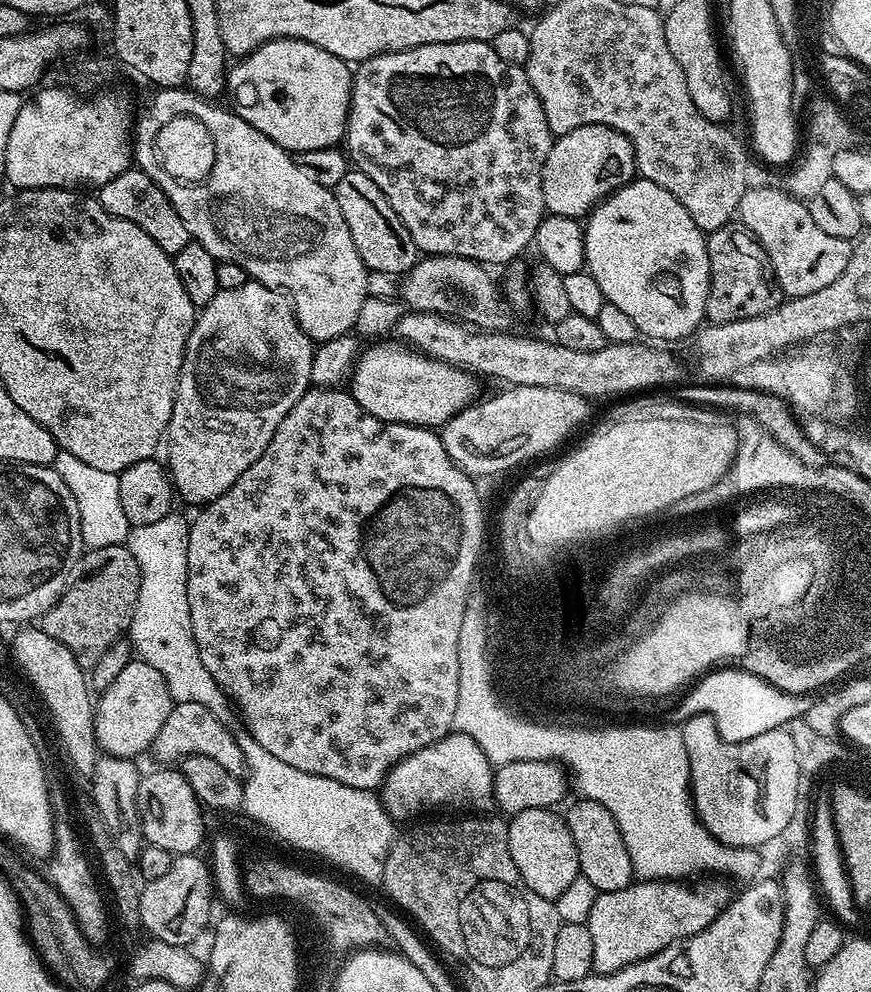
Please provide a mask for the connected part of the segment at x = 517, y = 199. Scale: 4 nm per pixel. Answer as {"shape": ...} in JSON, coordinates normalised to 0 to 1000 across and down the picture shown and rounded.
{"shape":[[[559,40],[486,44],[460,52],[439,52],[435,56],[426,56],[408,66],[404,102],[400,108],[400,126],[394,140],[394,144],[400,145],[397,156],[408,172],[420,175],[420,179],[425,179],[425,183],[429,183],[429,188],[434,188],[434,192],[443,196],[443,204],[452,208],[452,216],[462,220],[462,228],[471,232],[471,240],[475,240],[479,255],[493,258],[529,258],[557,268],[586,265],[602,249],[611,246],[618,224],[622,224],[627,216],[622,200],[622,167],[627,163],[627,155],[631,155],[635,140],[620,100],[613,95],[600,68],[576,63],[576,58],[567,54],[565,45]]]}

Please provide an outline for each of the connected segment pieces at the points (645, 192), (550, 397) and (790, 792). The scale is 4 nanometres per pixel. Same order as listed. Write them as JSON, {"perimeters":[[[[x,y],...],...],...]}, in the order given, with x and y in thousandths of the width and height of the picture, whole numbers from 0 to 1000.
{"perimeters":[[[[728,179],[722,185],[715,185],[715,188],[707,191],[701,198],[697,198],[695,202],[690,202],[689,205],[675,215],[673,225],[670,226],[670,251],[673,252],[670,269],[682,280],[682,284],[687,284],[687,289],[691,291],[695,303],[713,310],[715,315],[726,322],[728,329],[732,329],[736,340],[743,341],[749,345],[781,343],[784,339],[791,338],[790,340],[793,340],[796,336],[809,326],[811,320],[808,314],[811,313],[813,285],[815,284],[813,243],[809,235],[805,234],[804,230],[797,224],[797,220],[792,220],[788,208],[783,208],[783,204],[778,204],[778,200],[774,200],[774,196],[769,196],[769,192],[760,192],[760,188],[751,188],[751,183],[738,179]]],[[[594,387],[580,390],[579,395],[561,398],[565,407],[559,407],[556,401],[532,411],[521,417],[504,432],[507,450],[512,450],[512,458],[537,480],[565,480],[568,476],[579,476],[600,464],[611,464],[633,452],[638,452],[670,422],[675,419],[676,404],[672,400],[659,397],[654,393],[641,393],[631,389],[595,389]]],[[[801,719],[784,728],[781,734],[783,748],[788,748],[788,764],[792,764],[792,788],[794,789],[794,811],[799,815],[799,823],[808,831],[809,837],[821,843],[824,849],[829,849],[836,855],[866,855],[876,856],[876,851],[885,849],[890,843],[899,844],[904,840],[904,831],[913,819],[913,810],[921,806],[921,799],[917,796],[917,786],[920,784],[915,769],[915,757],[912,756],[912,747],[904,733],[896,733],[879,736],[878,739],[870,740],[866,744],[856,744],[855,747],[838,748],[829,744],[827,732],[822,730],[821,724],[811,719]]]]}

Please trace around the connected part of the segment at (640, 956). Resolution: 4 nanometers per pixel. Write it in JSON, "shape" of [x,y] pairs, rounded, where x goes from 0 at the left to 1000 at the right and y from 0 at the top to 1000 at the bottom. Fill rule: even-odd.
{"shape":[[[799,885],[793,888],[794,895],[789,895],[789,890],[778,887],[735,887],[720,891],[714,897],[700,897],[685,902],[682,910],[677,913],[677,921],[673,928],[677,938],[677,946],[682,946],[682,970],[680,971],[680,979],[685,984],[699,984],[710,978],[714,978],[719,974],[723,974],[730,970],[737,970],[742,966],[746,966],[751,962],[755,962],[760,958],[765,958],[765,954],[769,954],[780,948],[792,946],[797,942],[801,942],[806,938],[811,938],[811,933],[815,933],[820,929],[820,925],[824,925],[824,921],[829,921],[829,917],[836,910],[843,906],[843,899],[839,899],[827,885]]]}

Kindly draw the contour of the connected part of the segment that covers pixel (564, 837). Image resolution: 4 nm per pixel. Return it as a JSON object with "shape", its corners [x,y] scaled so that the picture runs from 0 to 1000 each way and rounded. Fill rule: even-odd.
{"shape":[[[631,815],[599,817],[582,828],[586,865],[599,881],[599,889],[622,901],[622,905],[638,908],[646,899],[654,897],[660,887],[667,886],[664,873],[664,857],[659,857],[659,845],[654,845],[652,828],[642,818]]]}

